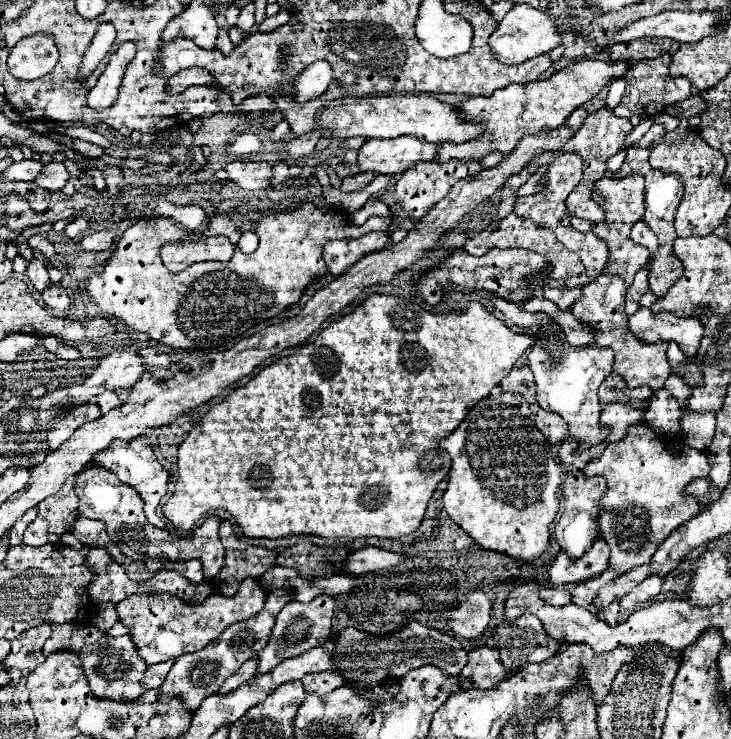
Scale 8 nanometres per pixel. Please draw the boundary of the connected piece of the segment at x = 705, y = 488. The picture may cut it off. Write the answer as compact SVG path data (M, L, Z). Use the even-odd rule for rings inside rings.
M700 479L700 481L692 481L692 485L688 485L688 493L692 493L692 497L700 497L702 505L708 505L710 497L710 479Z

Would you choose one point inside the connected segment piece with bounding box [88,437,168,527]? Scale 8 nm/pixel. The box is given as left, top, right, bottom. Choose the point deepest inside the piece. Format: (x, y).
(135, 464)

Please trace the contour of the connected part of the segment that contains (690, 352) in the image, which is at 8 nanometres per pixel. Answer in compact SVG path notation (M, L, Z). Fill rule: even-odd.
M640 307L634 315L628 317L628 327L640 341L660 343L674 341L686 357L694 357L700 345L704 325L698 319L678 319L672 313L662 313L658 317L652 315L650 309Z

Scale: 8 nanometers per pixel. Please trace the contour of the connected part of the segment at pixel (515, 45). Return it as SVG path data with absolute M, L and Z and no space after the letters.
M516 5L512 11L508 11L506 17L498 23L498 29L492 33L492 39L490 39L492 53L504 65L524 63L524 61L538 57L538 55L544 55L544 53L552 51L554 47L560 47L560 45L562 45L560 29L558 29L552 13L538 11L530 5Z

